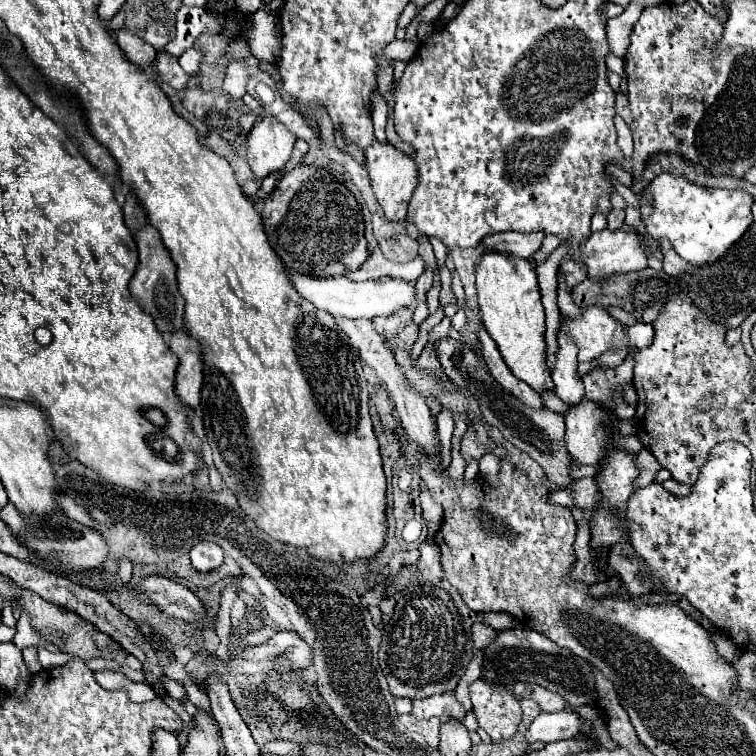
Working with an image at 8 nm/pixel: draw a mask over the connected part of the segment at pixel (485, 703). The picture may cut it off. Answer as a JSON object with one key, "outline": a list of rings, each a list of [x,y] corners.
{"outline":[[[478,679],[470,685],[470,699],[478,725],[494,739],[510,739],[520,725],[522,709],[518,699],[502,685],[486,685]]]}

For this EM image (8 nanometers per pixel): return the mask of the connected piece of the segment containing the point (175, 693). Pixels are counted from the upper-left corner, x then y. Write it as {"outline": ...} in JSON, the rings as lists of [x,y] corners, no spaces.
{"outline":[[[164,676],[162,685],[166,689],[167,693],[177,701],[180,702],[183,698],[187,698],[184,686],[178,681],[169,679]]]}

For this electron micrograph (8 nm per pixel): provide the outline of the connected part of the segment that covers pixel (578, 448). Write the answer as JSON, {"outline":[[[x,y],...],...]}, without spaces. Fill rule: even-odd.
{"outline":[[[586,401],[582,407],[574,407],[566,415],[566,451],[576,465],[598,465],[602,461],[602,451],[606,451],[606,431],[602,431],[602,409],[598,403]]]}

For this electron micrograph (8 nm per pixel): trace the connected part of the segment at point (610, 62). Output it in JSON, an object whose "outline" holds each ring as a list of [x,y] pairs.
{"outline":[[[609,54],[606,57],[606,65],[610,71],[618,74],[621,77],[625,77],[624,59],[620,59],[615,55]]]}

